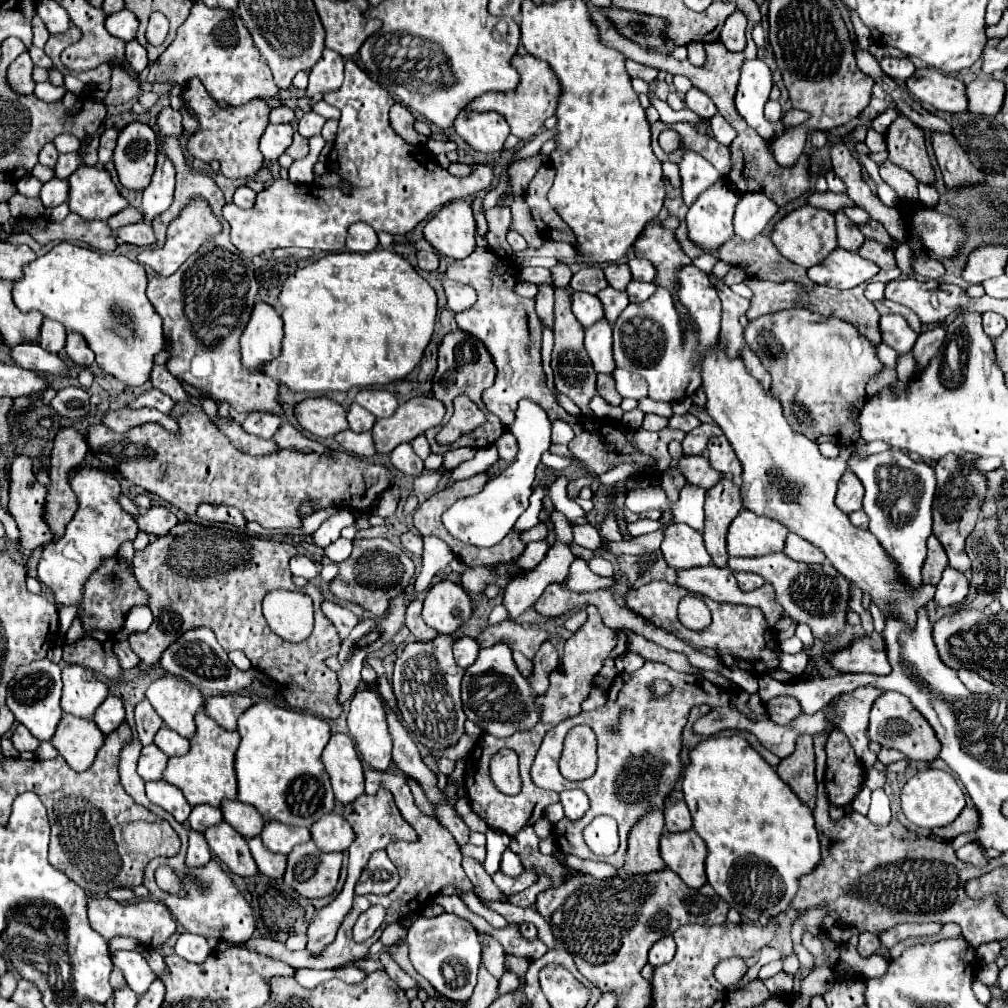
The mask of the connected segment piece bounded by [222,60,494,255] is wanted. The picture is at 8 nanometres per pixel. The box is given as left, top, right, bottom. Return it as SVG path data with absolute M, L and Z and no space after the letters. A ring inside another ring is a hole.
M354 61L345 62L344 81L340 91L324 95L324 101L338 107L342 113L338 123L338 135L334 141L334 155L328 157L328 171L336 171L350 185L354 185L352 195L344 197L344 193L340 193L339 188L314 185L311 187L311 185L292 183L288 179L276 179L270 187L258 193L254 207L248 211L236 207L234 203L226 203L222 213L232 227L232 243L236 245L238 251L248 255L262 255L276 247L308 247L308 249L336 253L346 249L346 231L352 223L358 221L368 223L372 229L376 229L376 233L386 231L392 235L406 235L420 221L424 221L428 215L438 211L444 203L478 195L492 185L494 173L488 165L474 163L474 169L468 177L454 177L436 163L436 159L426 147L408 145L402 137L398 137L398 133L394 133L388 121L388 111L394 105L392 95L382 85L372 81L366 75L366 71L360 69Z

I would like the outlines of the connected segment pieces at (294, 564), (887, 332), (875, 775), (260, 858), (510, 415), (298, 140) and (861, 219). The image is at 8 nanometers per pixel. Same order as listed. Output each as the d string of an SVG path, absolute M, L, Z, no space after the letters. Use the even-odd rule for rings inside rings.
M294 555L292 559L290 559L290 571L292 571L292 575L300 575L300 577L304 577L304 579L312 579L314 575L318 575L318 569L316 569L316 565L308 559L308 557L304 557L304 555Z
M882 315L880 333L882 333L882 343L890 345L898 353L910 353L912 345L916 343L916 337L918 337L908 327L908 323L902 315Z
M872 767L872 769L866 771L866 781L864 781L864 785L870 787L872 791L882 789L882 787L884 787L884 775Z
M252 837L248 843L250 843L250 853L252 853L260 873L270 879L282 879L286 873L286 857L278 855L278 853L270 853L262 845L260 837Z
M476 247L470 257L448 263L448 269L446 269L448 279L466 283L466 285L474 287L478 293L476 305L472 309L456 315L456 323L460 329L478 337L486 345L486 349L492 355L494 365L498 369L494 385L490 389L486 389L486 393L482 393L482 401L484 401L486 409L490 413L494 413L504 423L506 429L510 429L510 425L514 423L514 413L518 409L518 401L522 397L530 397L530 401L538 401L546 409L546 413L550 413L550 421L560 419L572 427L574 439L568 443L568 447L574 453L578 467L582 471L586 471L588 475L598 477L604 473L604 451L610 451L614 455L622 455L622 461L628 461L634 465L634 469L636 469L634 477L644 477L644 473L648 473L648 479L660 479L662 473L656 467L656 459L636 451L636 447L628 439L628 429L624 425L612 427L614 433L604 437L602 441L598 441L596 439L596 419L588 419L582 415L570 415L556 403L554 395L546 387L546 375L542 369L542 357L540 357L542 323L534 311L534 299L526 299L526 297L520 297L518 293L514 293L516 275L518 275L518 269L504 257L496 255L490 247ZM500 263L506 263L508 269L506 269L506 273L498 275L494 271Z
M294 133L294 143L286 149L286 153L292 159L302 159L308 155L308 139L304 139L300 133Z
M854 207L854 209L844 209L844 213L848 213L848 217L856 223L856 225L864 225L864 223L868 223L872 217L864 211L864 209L860 209L860 207Z

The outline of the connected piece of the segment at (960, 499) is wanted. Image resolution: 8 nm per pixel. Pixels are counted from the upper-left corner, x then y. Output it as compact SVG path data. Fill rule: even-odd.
M946 455L946 457L942 457L942 461L936 463L938 485L936 485L934 505L932 505L932 509L934 509L932 511L934 513L934 537L946 549L950 567L954 567L962 573L970 569L970 559L964 553L964 541L972 533L972 529L978 521L978 515L980 515L980 505L988 493L986 491L986 479L982 477L982 473L970 467L972 459L974 459L972 455L964 457L964 461L968 463L968 467L964 467L964 469L956 467L956 455ZM960 521L962 521L962 531L960 531Z

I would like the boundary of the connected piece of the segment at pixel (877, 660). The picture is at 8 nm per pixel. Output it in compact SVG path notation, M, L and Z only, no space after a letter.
M878 633L856 637L852 645L838 651L824 651L822 657L832 669L840 673L890 673L890 665L884 653L884 641Z

